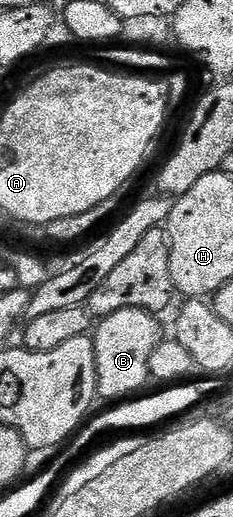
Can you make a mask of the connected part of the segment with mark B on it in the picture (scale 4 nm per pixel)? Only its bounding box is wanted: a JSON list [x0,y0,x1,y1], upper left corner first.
[93,308,165,399]

